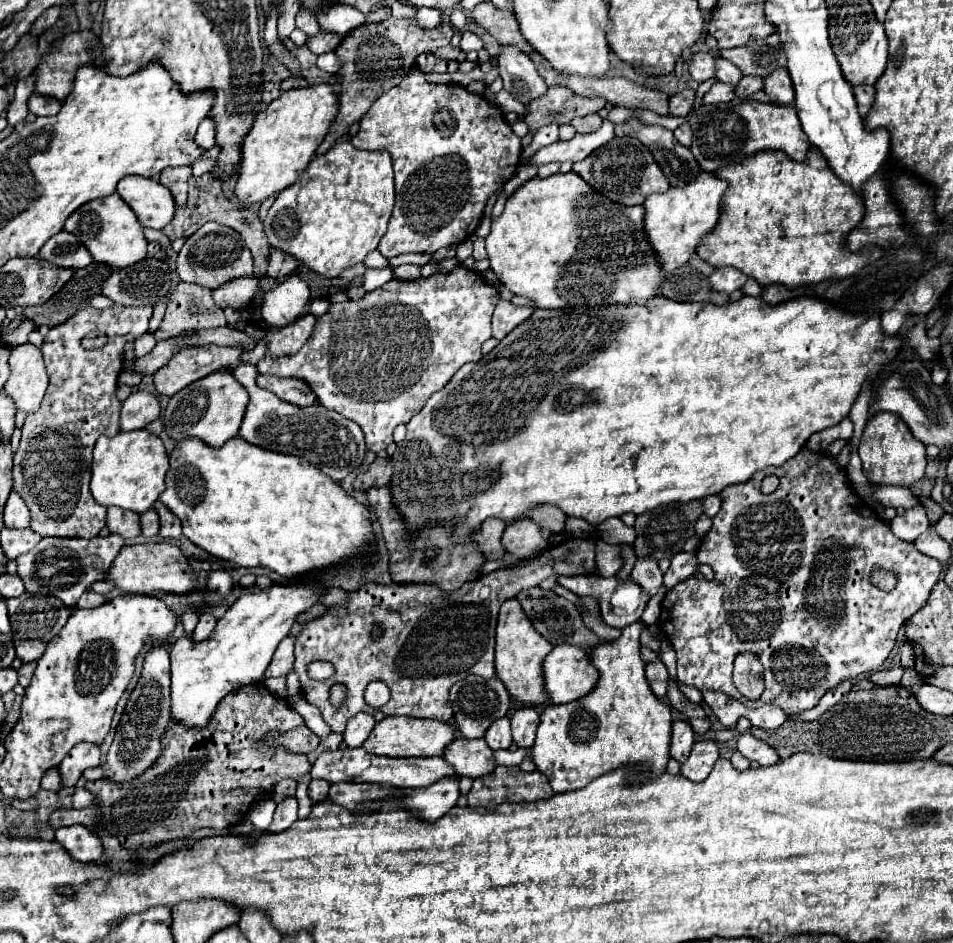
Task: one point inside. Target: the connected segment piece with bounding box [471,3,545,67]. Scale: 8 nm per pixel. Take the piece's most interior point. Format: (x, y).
(501, 23)

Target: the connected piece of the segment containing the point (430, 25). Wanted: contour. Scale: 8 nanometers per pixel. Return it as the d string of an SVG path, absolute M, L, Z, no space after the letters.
M417 9L417 15L415 15L415 21L419 27L423 29L435 29L441 25L441 13L435 11L435 9Z

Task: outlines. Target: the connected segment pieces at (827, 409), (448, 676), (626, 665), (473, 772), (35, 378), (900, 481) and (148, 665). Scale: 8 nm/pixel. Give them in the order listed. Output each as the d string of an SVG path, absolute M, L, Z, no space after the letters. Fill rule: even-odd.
M745 295L743 299L739 301L733 301L733 303L727 303L727 305L699 305L699 303L679 303L679 301L671 301L671 299L665 299L665 297L655 297L651 299L647 305L613 305L613 307L599 307L599 309L559 309L559 311L545 311L545 309L535 309L535 313L523 321L523 325L519 325L519 329L513 329L503 341L499 341L499 345L495 347L495 351L491 355L495 357L485 357L481 361L475 361L475 363L467 363L463 365L453 377L451 381L443 387L443 391L437 391L429 397L429 401L425 403L425 407L411 417L411 421L407 423L407 437L405 441L401 441L397 445L397 451L393 453L391 461L393 461L393 475L391 475L391 481L389 481L389 489L391 489L391 497L393 497L393 503L395 503L395 509L397 513L401 515L405 527L407 527L407 533L415 539L415 535L419 531L423 531L427 525L445 525L445 523L453 523L453 533L451 533L451 539L455 543L461 543L465 539L469 539L473 533L479 531L481 523L489 517L497 517L501 519L503 523L513 523L513 521L519 521L519 519L525 519L525 511L531 511L533 507L537 505L553 505L553 507L559 507L567 517L581 517L585 521L589 521L591 525L601 525L603 521L607 521L609 517L621 517L623 513L633 513L633 515L643 515L651 509L657 509L659 505L667 505L667 503L687 503L691 499L703 499L707 495L717 495L721 489L725 489L727 485L735 485L735 483L743 483L743 481L749 481L757 471L769 467L769 465L783 465L787 459L795 457L797 451L807 443L807 439L815 433L815 431L821 431L821 429L827 429L827 427L833 427L837 425L843 417L847 417L857 393L861 391L861 385L865 379L875 379L875 375L879 373L879 369L889 363L897 349L901 347L901 341L897 337L889 337L889 335L883 335L881 327L879 327L879 315L849 315L849 313L841 313L837 309L833 309L831 305L827 305L823 299L817 299L817 297L797 297L797 299L791 299L791 301L785 301L783 305L767 305L763 299L757 299L757 297L749 297Z
M567 539L561 545L549 547L545 553L541 553L535 559L523 561L521 567L515 569L499 569L489 575L483 575L481 579L463 583L457 591L443 591L437 585L431 583L415 583L415 585L377 585L377 583L365 583L359 591L353 591L349 595L347 605L337 605L329 609L323 617L305 623L303 633L297 637L295 643L295 673L299 675L301 693L303 697L315 705L325 723L333 729L333 733L343 735L347 721L365 711L375 713L373 707L369 707L363 699L365 687L371 681L383 681L389 691L389 715L411 715L421 719L437 719L443 723L449 723L453 717L451 705L449 705L449 689L457 681L461 681L467 675L479 675L485 679L495 677L495 661L493 661L493 647L495 647L495 625L497 625L497 613L505 599L515 597L519 591L539 585L543 579L551 575L587 575L597 573L595 569L595 541L593 539ZM373 623L381 623L383 637L379 641L371 639L371 627ZM311 661L329 661L335 667L335 675L327 681L313 681L307 677L307 665ZM335 683L343 683L349 687L349 705L335 709L329 703L329 687Z
M627 625L625 629L621 629L619 639L597 643L595 647L591 647L589 661L599 671L599 679L595 687L573 703L547 705L541 711L537 739L533 745L533 761L537 769L547 775L555 793L587 787L597 777L627 763L647 763L657 773L665 771L665 765L669 761L669 741L671 741L671 709L653 695L653 691L645 681L645 661L641 659L639 633L641 633L641 625Z
M453 739L443 751L443 759L457 769L461 777L481 777L495 769L493 751L487 747L485 739Z
M31 343L19 345L17 349L11 351L9 365L11 375L3 391L15 401L17 411L29 415L35 409L39 409L49 381L41 351Z
M875 413L867 421L859 441L859 457L863 461L863 473L873 485L901 485L911 487L925 475L927 455L925 445L913 437L907 425L891 413Z
M155 647L145 657L143 673L129 697L129 703L123 711L123 717L117 725L115 741L109 747L107 761L103 765L97 765L93 769L85 769L85 779L113 779L119 785L131 783L139 773L145 773L151 763L157 761L161 747L161 737L167 731L167 723L171 723L171 673L169 673L169 653L163 647Z

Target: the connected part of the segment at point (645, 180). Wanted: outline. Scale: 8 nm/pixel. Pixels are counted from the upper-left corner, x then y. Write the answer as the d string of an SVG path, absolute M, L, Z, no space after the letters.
M635 137L611 139L607 145L595 149L595 153L591 153L585 161L575 163L573 171L595 191L621 205L641 205L651 193L665 193L669 189L669 181L659 169L659 163L655 157L651 157L651 151Z

